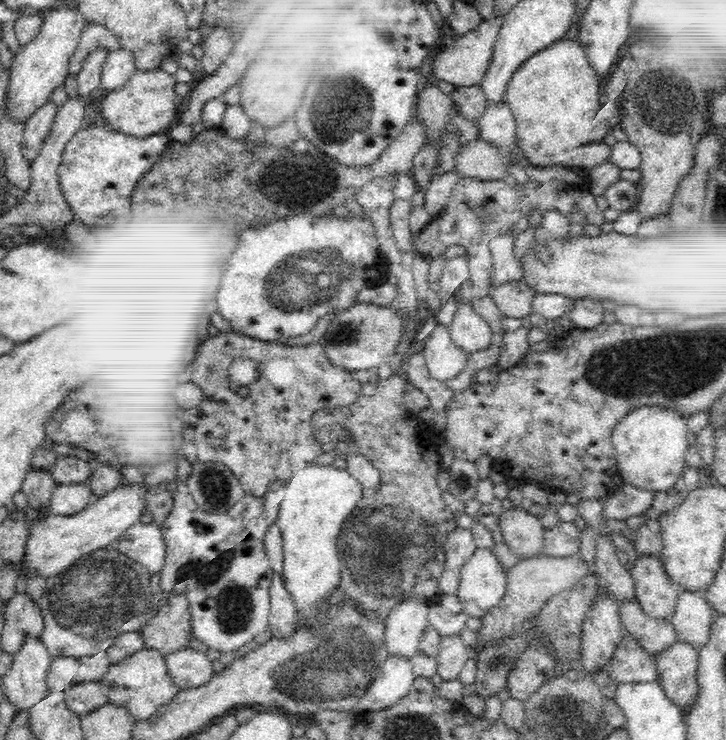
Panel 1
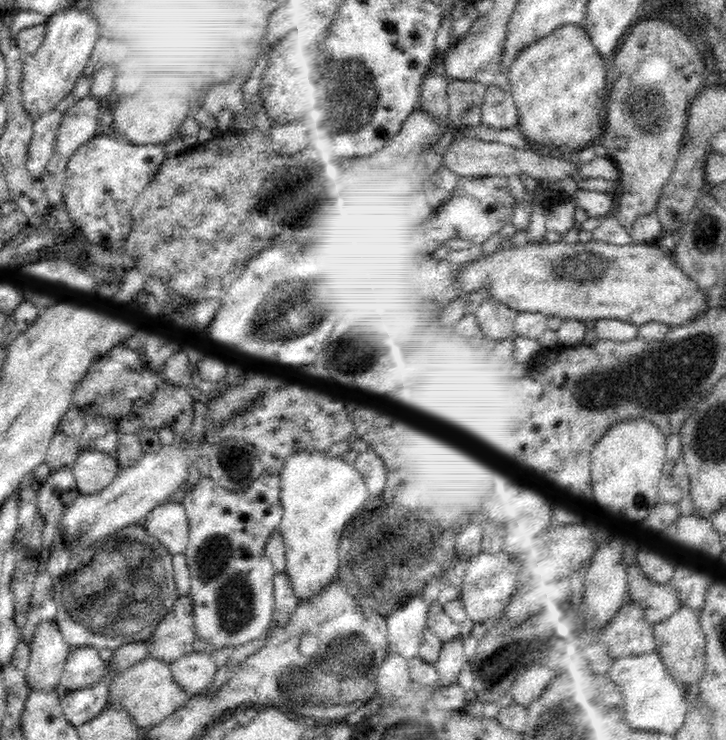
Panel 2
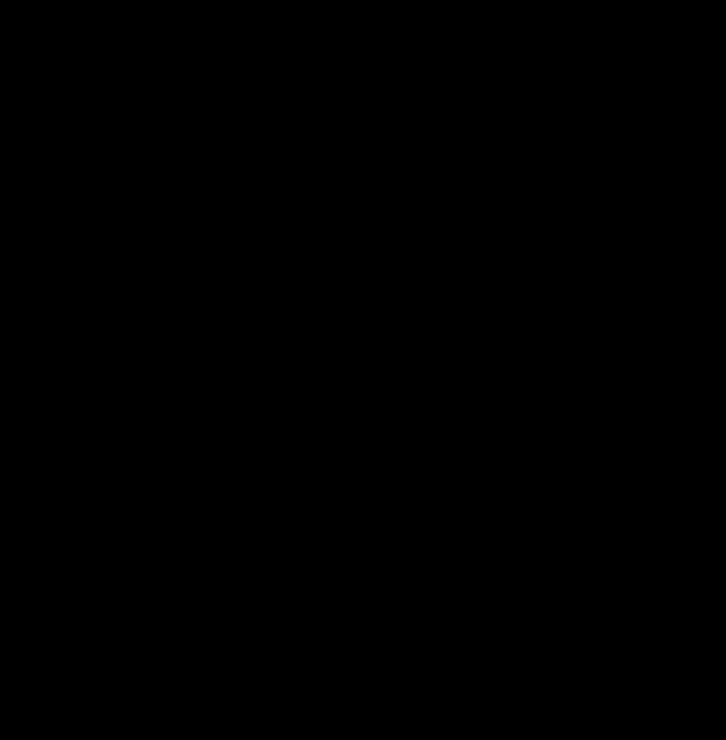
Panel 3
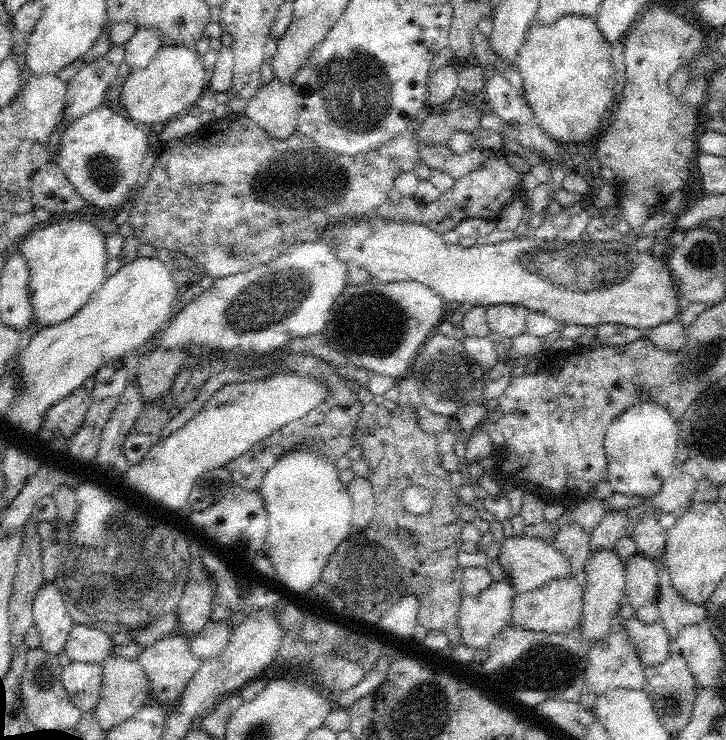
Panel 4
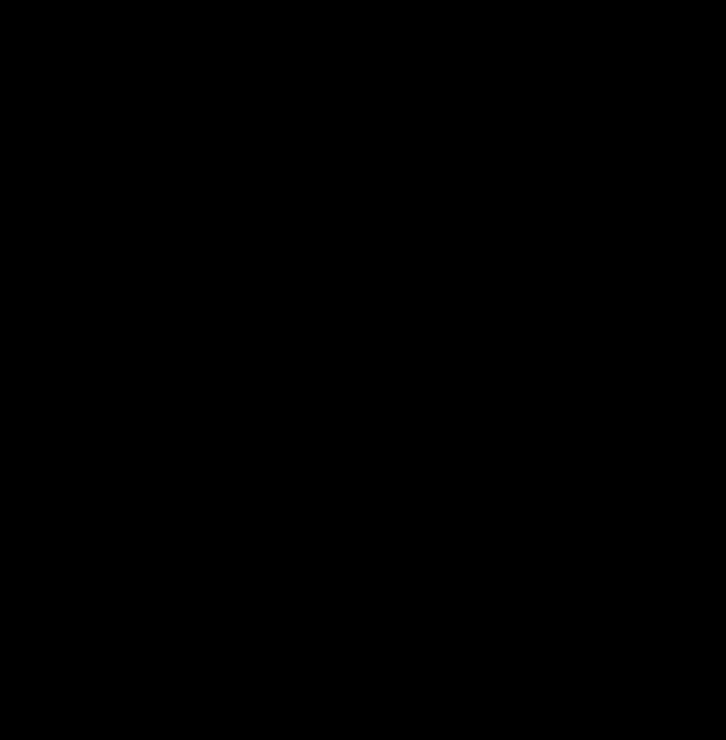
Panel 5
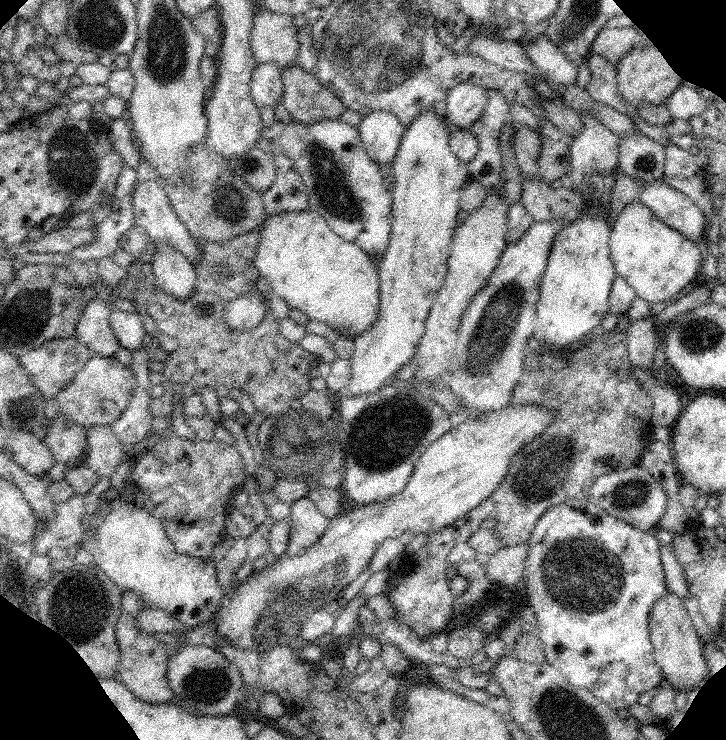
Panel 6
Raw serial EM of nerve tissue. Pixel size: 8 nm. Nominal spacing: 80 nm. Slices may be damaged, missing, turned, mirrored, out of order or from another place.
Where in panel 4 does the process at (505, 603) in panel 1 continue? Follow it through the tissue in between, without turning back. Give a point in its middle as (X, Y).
(557, 608)

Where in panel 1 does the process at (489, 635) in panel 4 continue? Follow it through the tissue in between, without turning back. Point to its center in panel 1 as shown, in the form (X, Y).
(483, 579)

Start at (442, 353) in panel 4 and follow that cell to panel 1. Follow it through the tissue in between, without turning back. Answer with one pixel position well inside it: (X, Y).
(446, 361)

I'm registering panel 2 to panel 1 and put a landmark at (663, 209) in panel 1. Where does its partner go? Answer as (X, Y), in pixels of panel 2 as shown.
(647, 218)

